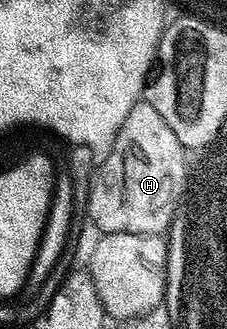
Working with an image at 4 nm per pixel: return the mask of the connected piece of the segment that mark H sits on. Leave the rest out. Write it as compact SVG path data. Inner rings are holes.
M138 102L126 114L110 154L95 169L86 216L100 227L101 233L158 236L167 233L189 184L188 158L182 142L178 142L178 134L166 126L166 118L154 106Z

